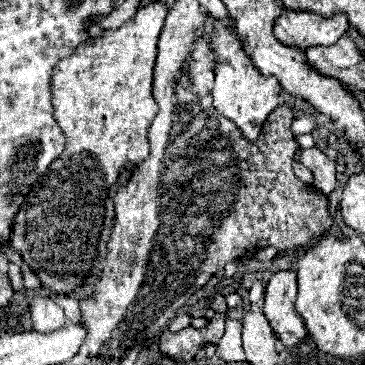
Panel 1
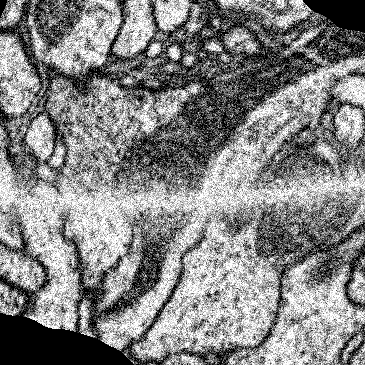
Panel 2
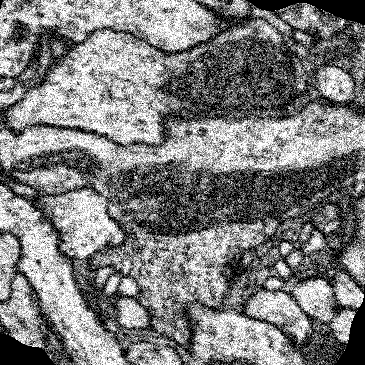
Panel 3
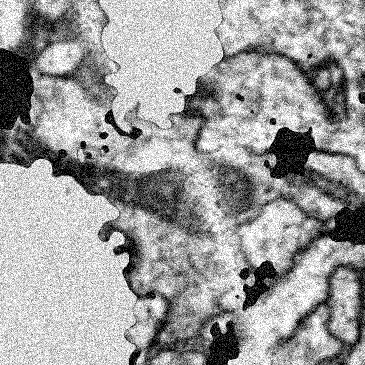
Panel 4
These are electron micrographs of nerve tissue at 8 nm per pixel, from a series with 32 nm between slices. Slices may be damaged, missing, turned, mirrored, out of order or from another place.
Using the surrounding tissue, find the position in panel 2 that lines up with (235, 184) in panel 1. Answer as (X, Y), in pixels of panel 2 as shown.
(125, 159)

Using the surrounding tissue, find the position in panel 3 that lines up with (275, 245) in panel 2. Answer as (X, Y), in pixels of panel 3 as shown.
(185, 79)

